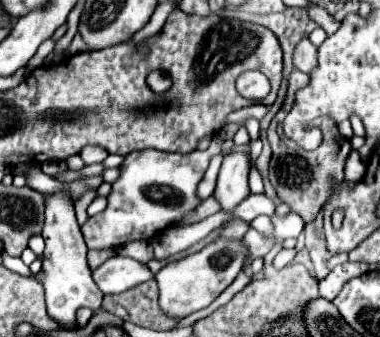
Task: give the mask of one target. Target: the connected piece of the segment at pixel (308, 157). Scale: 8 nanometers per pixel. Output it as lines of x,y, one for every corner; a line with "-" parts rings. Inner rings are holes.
293,70
293,74
289,76
289,90
287,90
287,98
283,102
283,108
277,112
277,116
273,118
271,126
267,130
267,139
271,144
273,156
269,162
269,180
277,192
277,196
281,198
281,202
289,204
289,208
299,214
303,218
305,224
315,222
321,206
325,204
325,200
329,198
329,188
331,188
331,180
341,180
343,182
343,166
345,160
351,152
351,144
347,138
343,138
337,130
337,124
325,116
321,118
321,130
323,130
323,142
317,150
313,152
305,152
303,148
299,148
293,140
289,140
283,134
283,120
287,116
287,112
293,106
293,98
299,92
299,88
305,88
309,80
309,74
301,72
301,70

